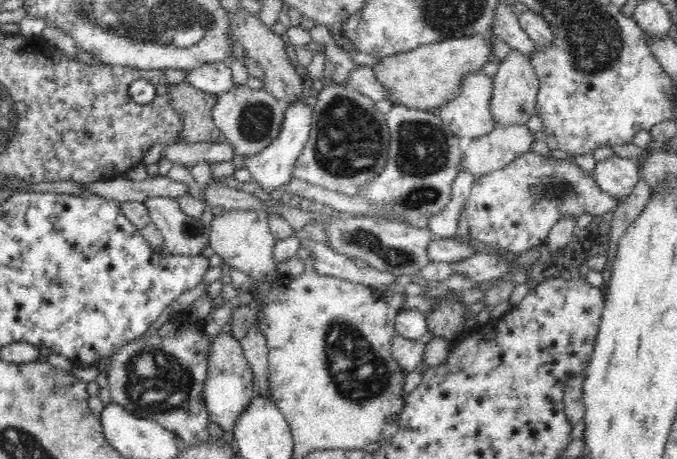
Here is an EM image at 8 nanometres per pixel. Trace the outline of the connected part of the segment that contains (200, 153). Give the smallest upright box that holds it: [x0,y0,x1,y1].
[162,139,235,168]

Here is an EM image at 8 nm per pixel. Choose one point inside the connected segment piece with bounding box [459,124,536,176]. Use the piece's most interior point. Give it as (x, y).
(495, 150)

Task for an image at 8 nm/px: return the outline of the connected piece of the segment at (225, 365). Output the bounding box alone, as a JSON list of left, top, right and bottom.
[202,332,254,432]

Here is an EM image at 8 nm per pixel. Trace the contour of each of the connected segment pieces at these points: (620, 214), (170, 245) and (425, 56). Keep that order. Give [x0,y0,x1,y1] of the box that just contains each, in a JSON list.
[[605,177,652,278],[144,197,210,256],[372,33,493,111]]

